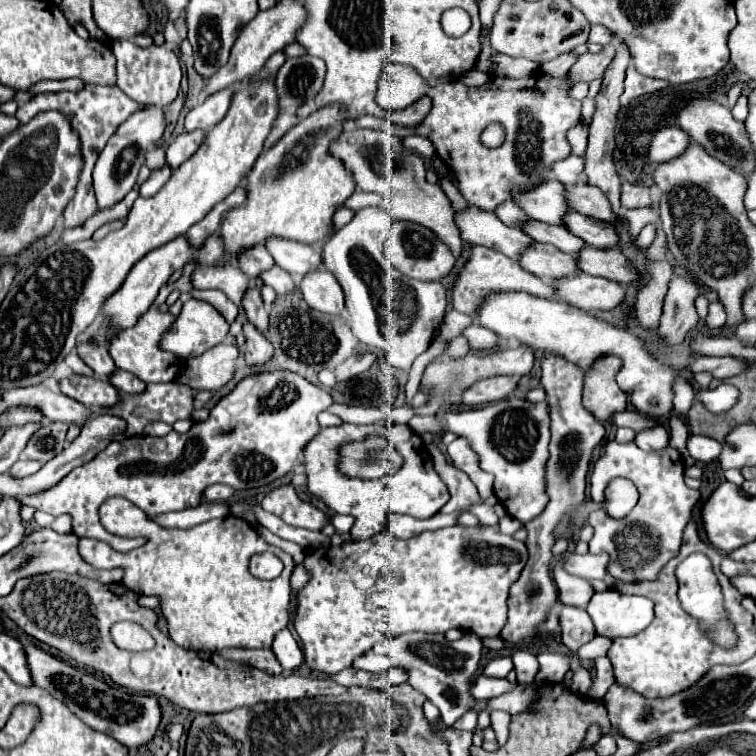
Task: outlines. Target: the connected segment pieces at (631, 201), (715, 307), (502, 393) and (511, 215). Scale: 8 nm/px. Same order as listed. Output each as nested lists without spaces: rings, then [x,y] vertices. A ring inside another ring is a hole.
[[[622,184],[622,208],[630,210],[630,208],[640,208],[640,206],[650,206],[652,204],[652,196],[650,196],[650,188],[642,186],[642,184]]]
[[[710,302],[710,312],[706,316],[706,326],[712,330],[712,328],[720,328],[726,324],[726,312],[724,312],[724,306],[722,302]]]
[[[492,376],[474,382],[470,388],[462,392],[462,404],[466,406],[482,406],[488,402],[496,402],[508,398],[516,388],[516,378],[510,376]]]
[[[504,202],[502,206],[498,206],[496,216],[506,224],[506,226],[514,226],[514,228],[522,228],[524,224],[530,222],[530,218],[524,214],[524,210],[520,206],[516,206],[514,202]]]

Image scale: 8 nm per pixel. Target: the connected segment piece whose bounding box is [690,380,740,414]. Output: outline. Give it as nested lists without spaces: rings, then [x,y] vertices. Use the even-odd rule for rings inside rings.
[[[690,380],[690,386],[694,388],[694,400],[702,402],[710,412],[722,414],[728,412],[738,402],[738,388],[732,384],[722,384],[720,388],[700,388],[696,380]]]

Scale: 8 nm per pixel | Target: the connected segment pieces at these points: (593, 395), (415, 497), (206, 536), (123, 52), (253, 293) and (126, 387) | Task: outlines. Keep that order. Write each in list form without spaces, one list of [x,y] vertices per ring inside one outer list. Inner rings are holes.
[[[616,356],[598,358],[584,378],[582,404],[590,410],[600,422],[608,420],[612,412],[624,412],[628,406],[626,394],[616,384],[616,374],[622,366],[622,360]]]
[[[340,424],[332,428],[322,428],[312,442],[308,442],[302,464],[308,476],[308,490],[318,496],[332,512],[336,514],[352,514],[355,521],[350,530],[349,542],[367,540],[372,534],[378,534],[388,524],[388,514],[410,514],[414,518],[430,518],[434,516],[450,498],[446,484],[436,474],[430,454],[422,438],[412,432],[408,426],[390,426],[390,434],[396,434],[394,448],[402,456],[402,466],[388,476],[376,478],[376,480],[362,480],[362,478],[348,478],[338,470],[340,454],[338,448],[350,442],[362,442],[366,440],[366,426],[356,424]]]
[[[114,496],[108,498],[100,506],[100,522],[104,528],[112,534],[126,537],[144,537],[148,542],[140,548],[134,548],[130,552],[116,552],[106,542],[94,540],[94,538],[80,538],[80,554],[98,568],[124,568],[122,584],[138,594],[144,596],[158,596],[162,598],[162,614],[168,620],[170,638],[190,650],[208,650],[208,652],[220,652],[222,648],[238,646],[238,648],[270,648],[274,642],[274,636],[286,628],[288,624],[288,590],[290,590],[290,572],[294,568],[294,562],[290,554],[284,550],[264,542],[256,528],[248,524],[242,518],[226,516],[218,520],[208,520],[200,526],[194,526],[190,530],[168,530],[158,526],[156,522],[150,522],[150,518],[132,502]],[[258,552],[274,552],[282,562],[284,570],[276,580],[258,580],[248,572],[248,562],[252,554]]]
[[[114,40],[112,42],[112,52],[118,60],[116,64],[116,86],[130,96],[132,100],[148,106],[158,106],[164,108],[168,106],[180,90],[180,62],[176,60],[176,54],[168,50],[166,46],[148,46],[140,48],[132,40]]]
[[[252,286],[246,292],[246,298],[242,298],[244,310],[246,310],[246,318],[250,324],[254,324],[262,334],[268,332],[268,312],[264,308],[264,302],[260,298],[260,290],[256,286]]]
[[[116,370],[112,376],[110,376],[110,382],[124,394],[140,394],[142,390],[146,390],[146,384],[138,378],[134,378],[134,374],[130,372],[122,372],[122,370]]]

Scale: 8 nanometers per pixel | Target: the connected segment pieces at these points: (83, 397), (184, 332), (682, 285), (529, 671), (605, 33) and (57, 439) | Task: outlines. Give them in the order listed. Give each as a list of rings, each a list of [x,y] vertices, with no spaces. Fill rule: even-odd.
[[[72,374],[64,380],[60,380],[60,390],[82,402],[88,408],[112,408],[120,402],[120,392],[104,378],[88,378]]]
[[[190,298],[184,302],[182,312],[180,312],[178,320],[174,322],[174,326],[164,334],[162,348],[178,354],[182,360],[188,360],[188,358],[194,358],[198,354],[204,354],[212,346],[224,342],[228,336],[228,330],[230,330],[228,322],[224,320],[224,316],[214,306],[210,306],[208,302],[200,302],[196,298]]]
[[[677,276],[670,280],[658,328],[658,334],[668,344],[680,344],[686,338],[688,330],[698,324],[698,314],[694,306],[698,294],[700,288],[685,276]]]
[[[514,648],[512,650],[512,662],[514,662],[514,668],[516,668],[516,674],[518,674],[518,682],[524,684],[524,682],[534,682],[534,676],[538,672],[538,662],[536,662],[536,656],[530,654],[528,650],[522,650],[522,648]]]
[[[592,26],[588,40],[594,42],[594,44],[610,44],[614,40],[614,36],[604,26]]]
[[[46,422],[28,440],[28,444],[26,444],[24,452],[22,452],[22,458],[38,460],[42,464],[46,460],[54,458],[54,454],[60,454],[64,450],[66,430],[68,430],[68,426],[62,424],[62,422]]]

